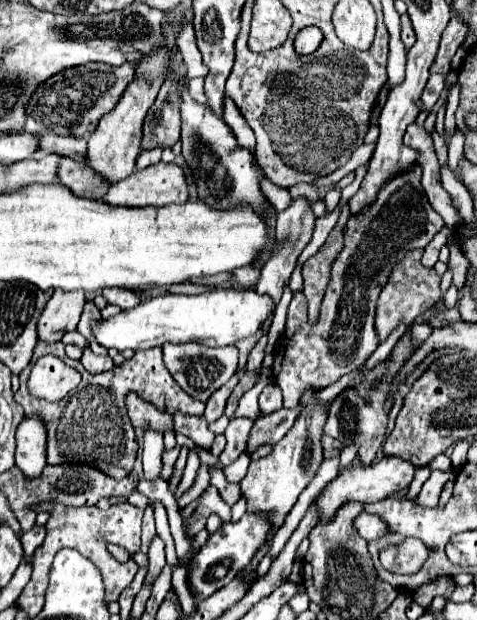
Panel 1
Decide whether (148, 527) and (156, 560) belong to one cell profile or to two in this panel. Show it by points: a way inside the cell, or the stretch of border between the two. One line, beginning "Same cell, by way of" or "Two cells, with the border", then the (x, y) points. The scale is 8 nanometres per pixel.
Two cells, with the border (147, 553), (151, 540), (157, 534)

